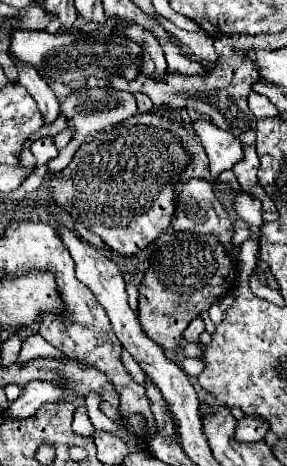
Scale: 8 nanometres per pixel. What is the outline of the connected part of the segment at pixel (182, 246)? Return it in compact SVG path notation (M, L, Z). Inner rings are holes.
M164 232L150 246L150 268L138 288L138 318L146 336L160 344L164 352L182 350L182 332L214 300L236 286L236 264L214 234Z

